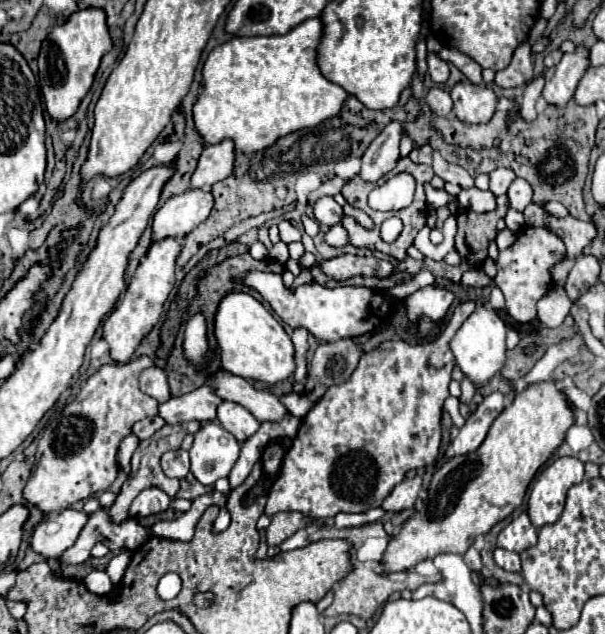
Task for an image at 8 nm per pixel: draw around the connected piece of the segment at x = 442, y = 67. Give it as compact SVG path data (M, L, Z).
M430 53L430 55L428 55L428 75L430 75L430 79L432 79L434 83L440 83L440 85L442 85L442 83L446 83L448 73L450 73L448 63L442 61L442 59L438 59L436 53Z

